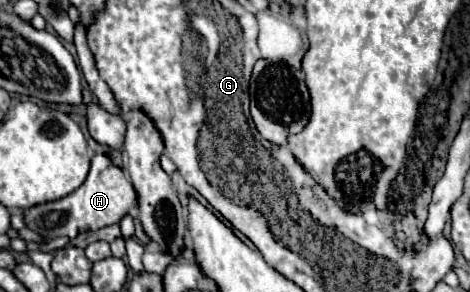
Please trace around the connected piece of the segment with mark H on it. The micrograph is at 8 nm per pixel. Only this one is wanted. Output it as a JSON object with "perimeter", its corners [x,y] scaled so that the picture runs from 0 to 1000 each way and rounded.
{"perimeter":[[[202,531],[181,627],[168,647],[160,647],[160,661],[151,661],[126,688],[109,688],[109,695],[91,695],[91,702],[53,716],[49,750],[53,750],[57,784],[66,784],[100,818],[117,818],[117,812],[155,818],[177,791],[219,784],[228,771],[253,764],[257,743],[270,736],[270,723],[287,702],[291,702],[291,661],[274,620],[274,606],[257,579],[249,579],[228,531]]]}

